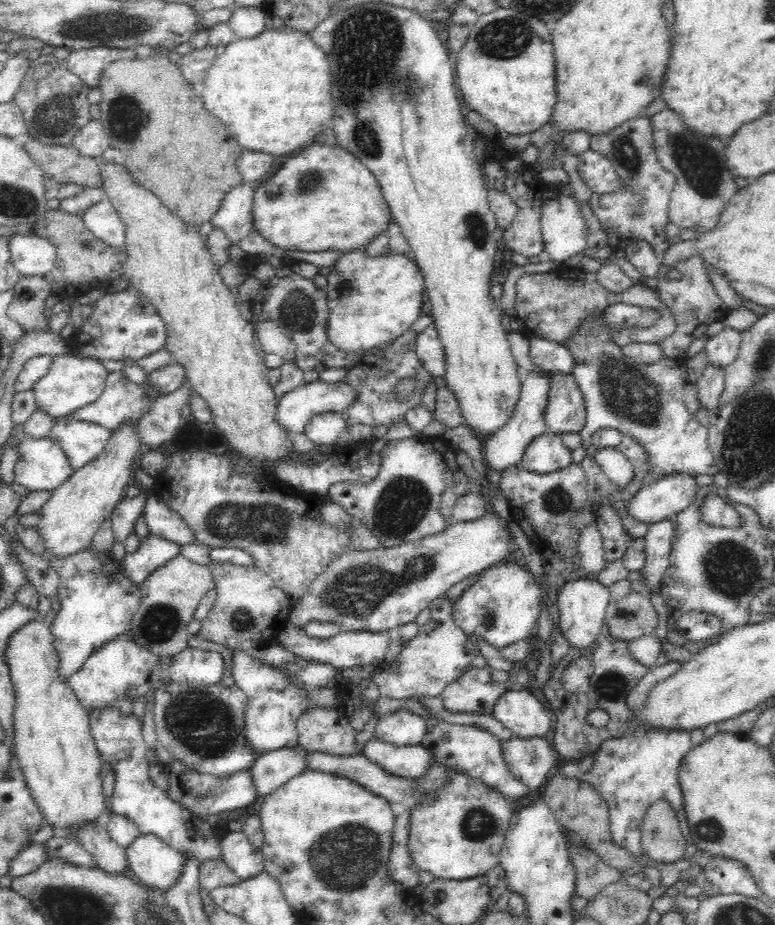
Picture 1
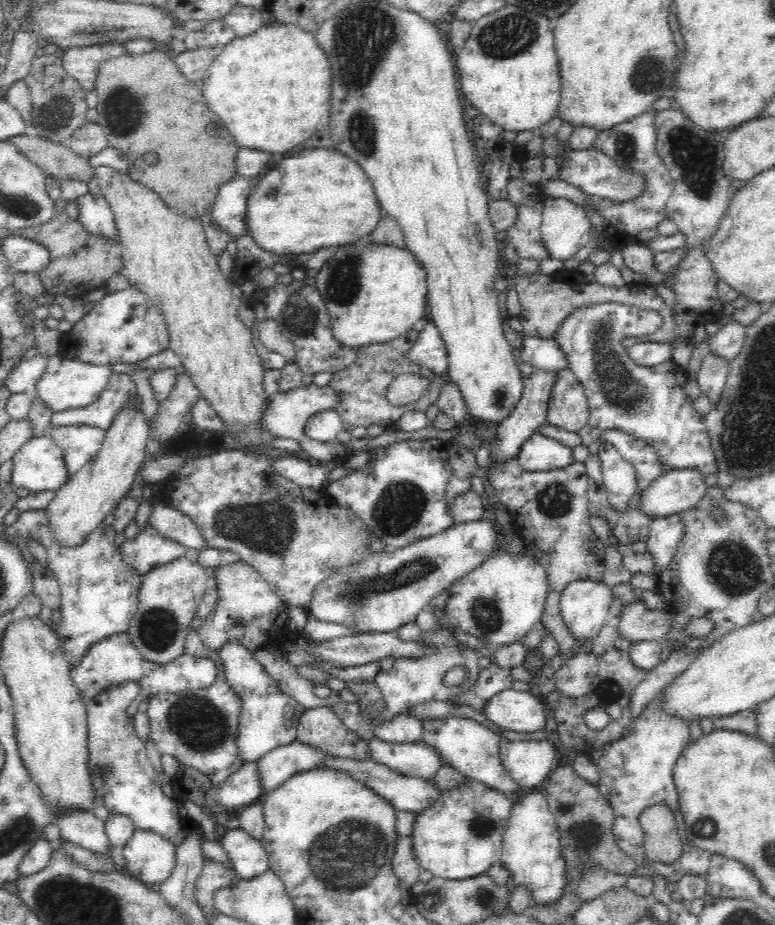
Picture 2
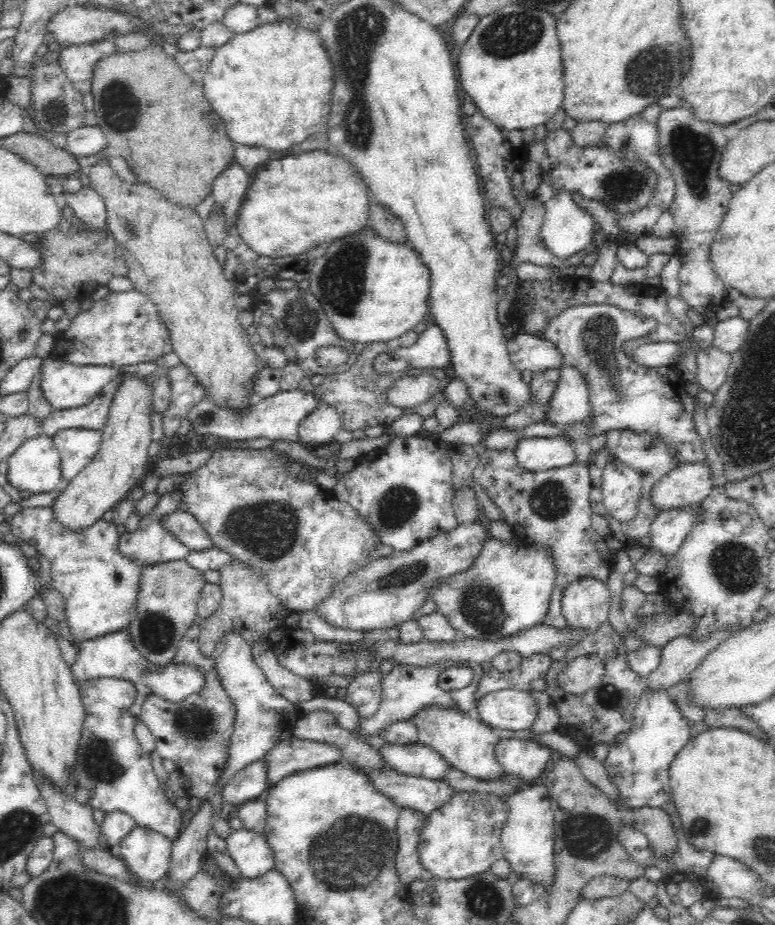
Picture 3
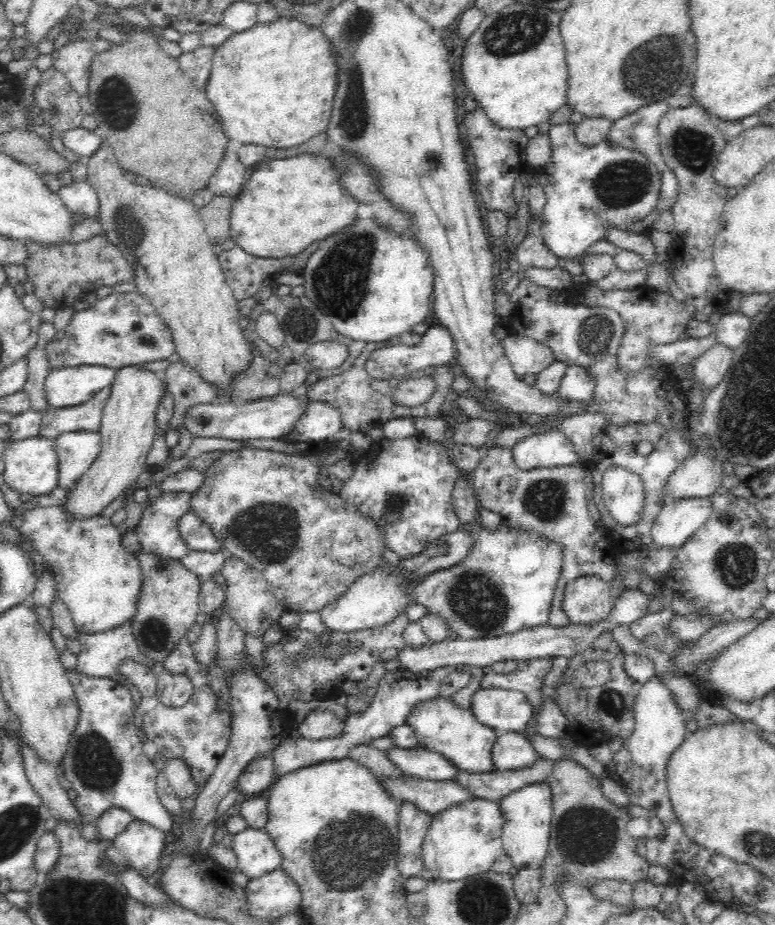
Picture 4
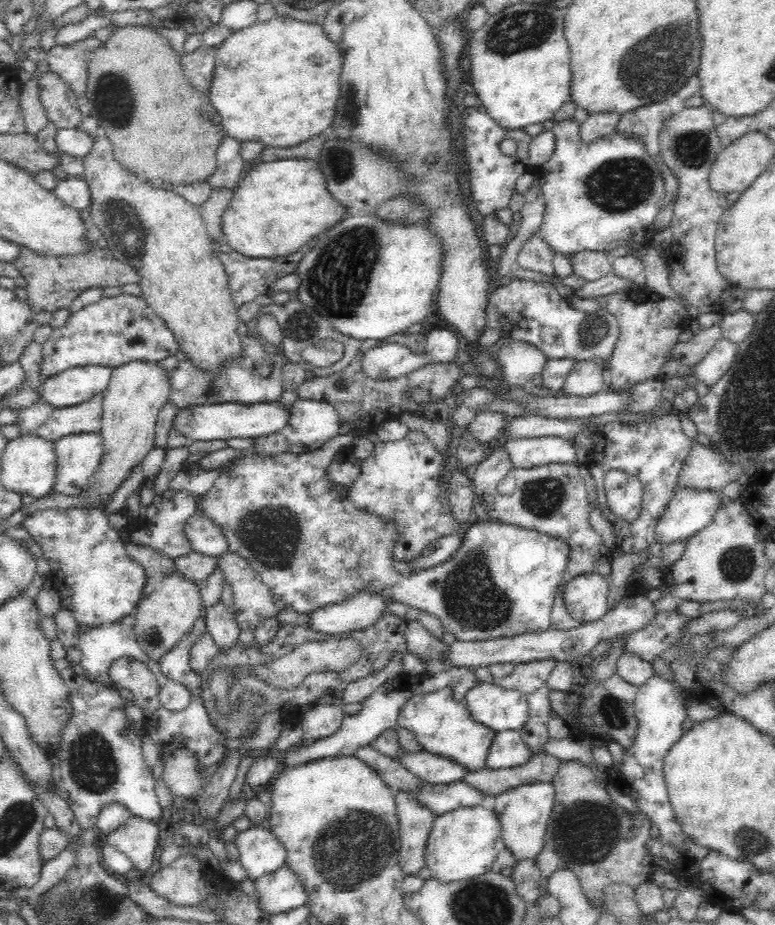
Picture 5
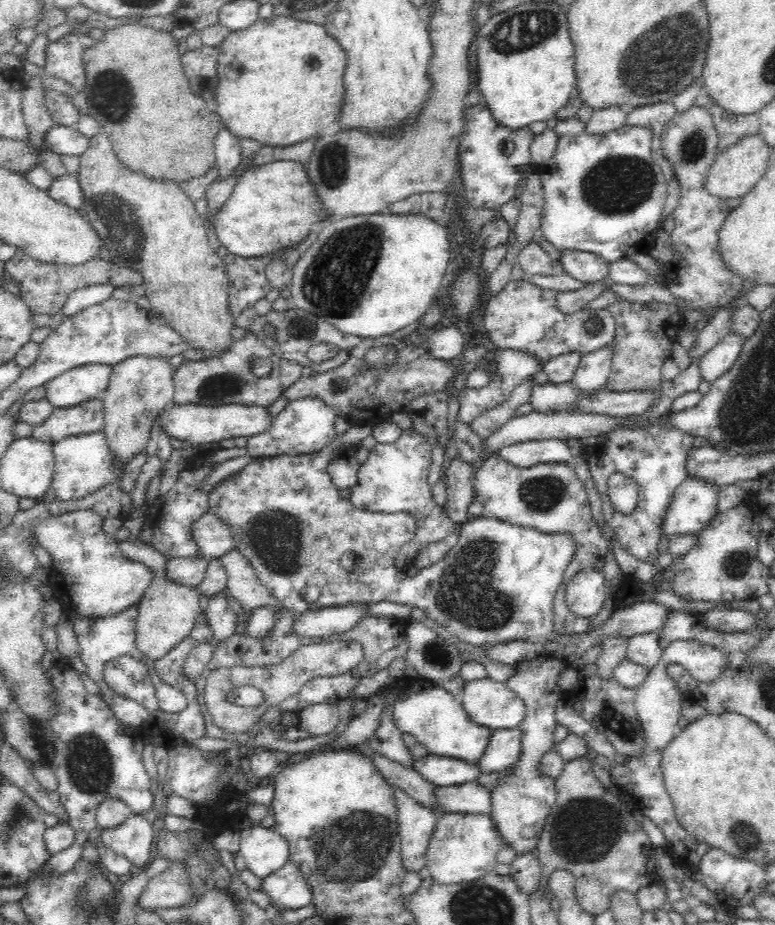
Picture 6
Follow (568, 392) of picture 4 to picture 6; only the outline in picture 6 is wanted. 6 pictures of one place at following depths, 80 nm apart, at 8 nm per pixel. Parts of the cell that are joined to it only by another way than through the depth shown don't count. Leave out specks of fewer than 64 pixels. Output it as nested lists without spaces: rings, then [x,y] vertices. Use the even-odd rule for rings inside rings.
[[[616,338],[610,345],[582,355],[571,381],[582,390],[596,390],[607,384],[614,354],[616,354]]]

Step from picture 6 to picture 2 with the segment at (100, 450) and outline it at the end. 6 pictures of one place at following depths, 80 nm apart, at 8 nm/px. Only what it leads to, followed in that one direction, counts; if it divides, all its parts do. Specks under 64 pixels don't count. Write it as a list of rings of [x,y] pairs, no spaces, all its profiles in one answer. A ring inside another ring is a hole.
[[[60,426],[52,429],[50,435],[62,449],[70,478],[96,456],[104,441],[105,430],[94,426]]]

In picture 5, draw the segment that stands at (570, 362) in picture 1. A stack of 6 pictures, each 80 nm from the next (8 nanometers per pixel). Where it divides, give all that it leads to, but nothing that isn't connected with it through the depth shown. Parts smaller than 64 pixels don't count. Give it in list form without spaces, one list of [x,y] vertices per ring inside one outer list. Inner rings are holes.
[[[498,340],[489,350],[497,356],[497,361],[504,371],[505,381],[510,386],[522,386],[531,380],[534,374],[542,372],[546,356],[530,344]]]

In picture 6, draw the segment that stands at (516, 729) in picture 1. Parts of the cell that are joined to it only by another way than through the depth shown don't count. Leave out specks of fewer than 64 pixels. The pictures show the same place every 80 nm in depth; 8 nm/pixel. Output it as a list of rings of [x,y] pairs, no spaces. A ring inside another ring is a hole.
[[[491,678],[465,681],[460,702],[472,722],[489,729],[516,728],[524,718],[522,699]]]

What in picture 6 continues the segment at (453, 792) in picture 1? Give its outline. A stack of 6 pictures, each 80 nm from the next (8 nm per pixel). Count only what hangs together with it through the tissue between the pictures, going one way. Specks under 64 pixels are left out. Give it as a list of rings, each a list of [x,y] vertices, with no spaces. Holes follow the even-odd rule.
[[[446,813],[439,816],[427,848],[429,876],[442,885],[474,882],[495,870],[500,844],[503,841],[495,822],[486,814]]]

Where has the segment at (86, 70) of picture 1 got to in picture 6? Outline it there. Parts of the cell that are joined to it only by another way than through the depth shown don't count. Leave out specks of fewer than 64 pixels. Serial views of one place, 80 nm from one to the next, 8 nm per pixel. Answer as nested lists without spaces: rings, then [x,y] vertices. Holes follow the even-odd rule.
[[[83,32],[64,35],[45,47],[44,66],[40,73],[56,76],[66,81],[76,90],[84,90],[86,76],[82,52],[92,46],[95,40]]]

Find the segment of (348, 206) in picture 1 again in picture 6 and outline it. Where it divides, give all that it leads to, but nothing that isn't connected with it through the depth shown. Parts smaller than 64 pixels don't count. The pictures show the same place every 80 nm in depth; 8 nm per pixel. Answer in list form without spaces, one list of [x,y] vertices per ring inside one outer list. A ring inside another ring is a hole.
[[[281,160],[253,164],[238,176],[230,198],[213,212],[212,240],[242,258],[278,253],[302,242],[310,232],[309,227],[324,218],[324,208],[306,177],[303,163]]]

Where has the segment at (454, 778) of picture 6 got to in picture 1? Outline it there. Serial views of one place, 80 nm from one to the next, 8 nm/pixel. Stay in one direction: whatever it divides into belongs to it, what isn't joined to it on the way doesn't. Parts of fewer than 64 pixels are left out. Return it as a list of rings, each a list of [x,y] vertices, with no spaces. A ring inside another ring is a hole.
[[[372,737],[365,743],[363,756],[394,777],[414,780],[422,778],[430,766],[437,763],[432,751],[422,743],[396,746],[376,737]]]

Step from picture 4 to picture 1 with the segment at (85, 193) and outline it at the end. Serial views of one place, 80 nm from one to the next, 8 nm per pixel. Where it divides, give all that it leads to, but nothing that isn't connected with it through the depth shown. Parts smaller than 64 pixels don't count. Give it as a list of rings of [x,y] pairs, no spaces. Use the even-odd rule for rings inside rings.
[[[103,197],[90,205],[81,217],[86,229],[96,238],[110,246],[124,249],[124,224],[120,222],[120,215],[107,198]]]

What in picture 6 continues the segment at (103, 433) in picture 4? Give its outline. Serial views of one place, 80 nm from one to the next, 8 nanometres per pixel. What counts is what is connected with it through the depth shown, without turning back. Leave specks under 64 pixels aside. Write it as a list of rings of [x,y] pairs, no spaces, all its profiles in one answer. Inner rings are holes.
[[[130,356],[111,366],[109,385],[103,395],[104,428],[103,433],[115,460],[127,464],[138,452],[144,452],[150,429],[159,413],[173,400],[175,388],[170,358],[166,356]]]

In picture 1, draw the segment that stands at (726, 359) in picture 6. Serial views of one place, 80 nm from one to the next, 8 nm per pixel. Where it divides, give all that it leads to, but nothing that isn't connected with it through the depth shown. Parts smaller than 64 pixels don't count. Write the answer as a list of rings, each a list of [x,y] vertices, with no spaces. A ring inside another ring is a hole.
[[[708,362],[701,375],[697,378],[697,390],[700,403],[708,411],[719,406],[719,400],[725,387],[725,369]]]

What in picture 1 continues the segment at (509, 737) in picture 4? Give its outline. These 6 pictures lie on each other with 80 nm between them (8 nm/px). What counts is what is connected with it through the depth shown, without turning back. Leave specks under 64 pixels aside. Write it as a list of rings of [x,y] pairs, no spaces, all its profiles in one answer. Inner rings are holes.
[[[514,736],[501,741],[501,750],[509,772],[532,790],[544,787],[557,762],[552,746],[544,737]]]

